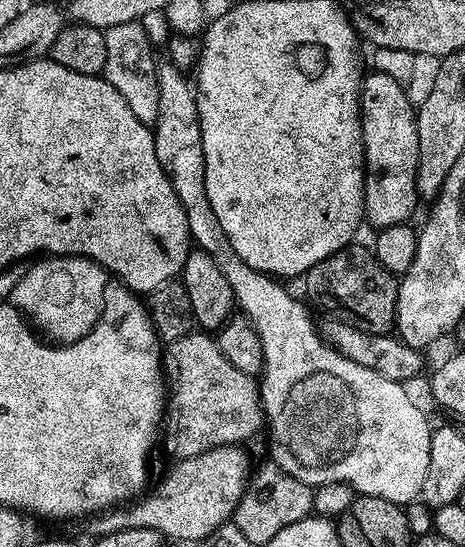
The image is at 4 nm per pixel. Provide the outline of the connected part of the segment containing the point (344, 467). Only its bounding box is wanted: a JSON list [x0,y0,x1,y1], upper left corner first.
[152,59,432,507]

